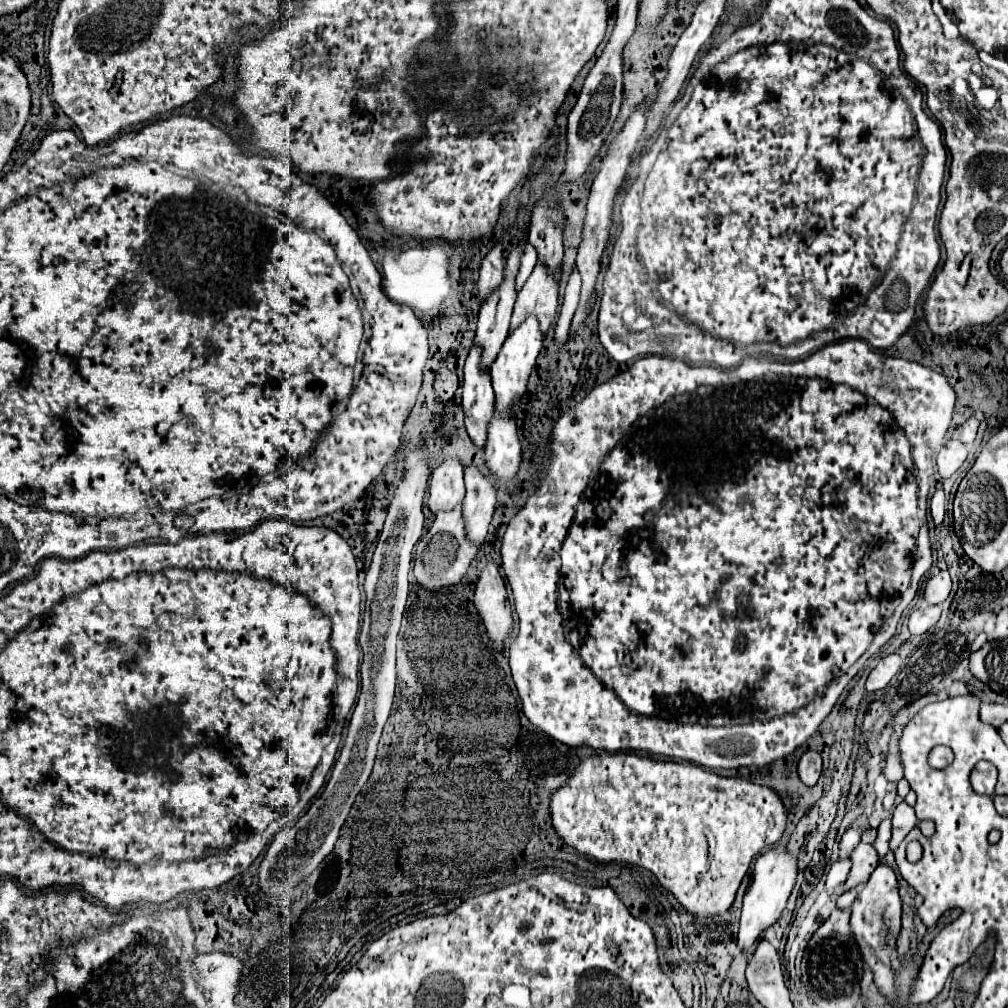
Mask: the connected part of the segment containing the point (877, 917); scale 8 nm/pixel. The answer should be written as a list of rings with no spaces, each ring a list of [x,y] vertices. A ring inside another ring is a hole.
[[[879,864],[875,872],[871,874],[869,882],[859,892],[857,900],[851,908],[851,932],[857,940],[857,946],[861,950],[861,958],[865,966],[873,972],[873,982],[877,990],[889,1000],[899,1002],[897,990],[895,990],[895,970],[891,962],[891,954],[897,948],[897,938],[901,930],[901,898],[897,892],[897,878],[891,866]]]

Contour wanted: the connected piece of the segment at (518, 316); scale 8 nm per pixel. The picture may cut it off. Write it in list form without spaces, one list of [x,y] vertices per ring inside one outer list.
[[[539,262],[533,270],[533,276],[529,276],[523,290],[517,294],[509,330],[513,332],[513,328],[525,320],[525,316],[537,316],[541,334],[545,336],[557,316],[557,306],[557,280],[547,274],[547,268]]]

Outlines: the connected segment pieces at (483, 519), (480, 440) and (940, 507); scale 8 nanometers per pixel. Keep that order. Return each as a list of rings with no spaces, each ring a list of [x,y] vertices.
[[[475,466],[465,468],[467,494],[463,500],[463,520],[465,532],[471,544],[479,546],[485,542],[491,516],[495,512],[495,484]]]
[[[473,346],[465,362],[463,412],[465,412],[465,428],[471,442],[477,448],[485,448],[495,394],[491,386],[491,376],[479,368],[479,360],[481,360],[481,350]]]
[[[937,490],[935,496],[931,498],[929,512],[931,512],[931,518],[933,518],[935,526],[939,526],[943,522],[943,516],[945,516],[945,496],[943,496],[943,490]]]

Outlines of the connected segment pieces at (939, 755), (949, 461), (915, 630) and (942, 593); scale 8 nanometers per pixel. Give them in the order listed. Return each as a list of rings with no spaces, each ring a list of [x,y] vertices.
[[[936,746],[930,752],[928,762],[935,769],[946,768],[954,759],[952,750],[947,746]]]
[[[949,440],[939,450],[939,456],[937,456],[937,468],[939,468],[941,478],[949,478],[955,470],[959,470],[961,464],[965,462],[965,458],[967,458],[965,444],[961,444],[957,440]]]
[[[923,606],[911,612],[909,616],[909,630],[911,634],[923,634],[927,632],[931,626],[937,624],[941,616],[941,608],[939,606]]]
[[[943,570],[937,576],[929,578],[925,584],[925,600],[927,604],[943,604],[951,592],[951,578],[949,572]]]

